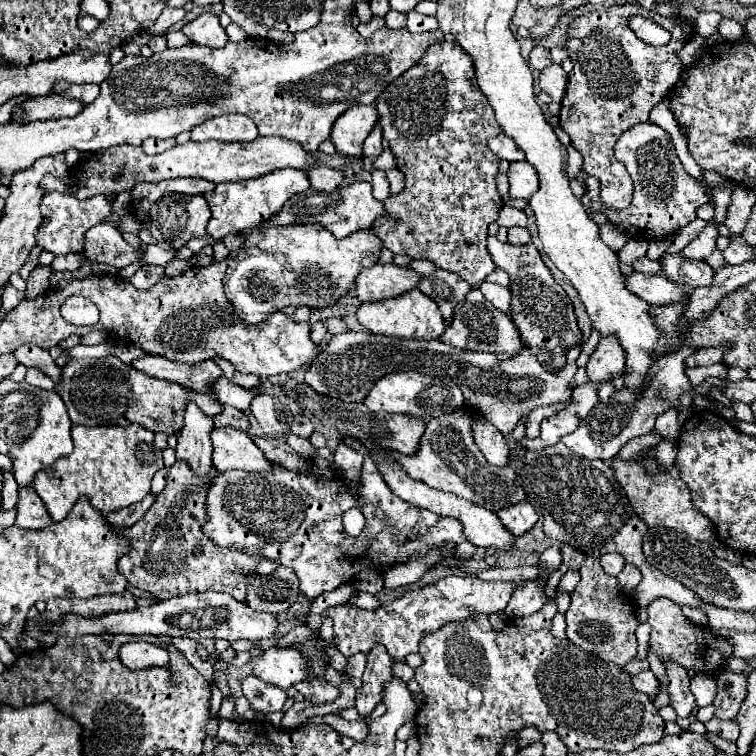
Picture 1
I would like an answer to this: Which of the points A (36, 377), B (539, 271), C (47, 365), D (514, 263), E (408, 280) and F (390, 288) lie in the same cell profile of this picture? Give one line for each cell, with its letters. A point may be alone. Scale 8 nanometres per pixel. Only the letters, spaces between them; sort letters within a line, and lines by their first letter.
A
B D
C
E F

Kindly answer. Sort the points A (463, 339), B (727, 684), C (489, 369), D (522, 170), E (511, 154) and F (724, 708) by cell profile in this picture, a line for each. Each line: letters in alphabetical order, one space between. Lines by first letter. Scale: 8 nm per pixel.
A
B F
C
D
E

